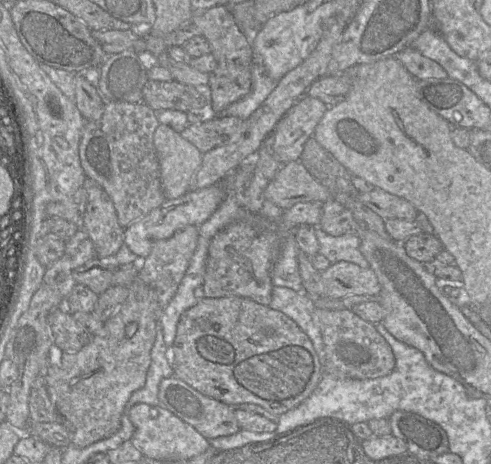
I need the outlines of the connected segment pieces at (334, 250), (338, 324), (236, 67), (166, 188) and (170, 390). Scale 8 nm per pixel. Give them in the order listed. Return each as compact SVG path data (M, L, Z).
M315 226L315 235L319 243L318 252L324 255L331 264L347 261L361 268L370 268L370 264L360 251L361 241L354 230L341 236L331 236L319 226Z
M316 308L313 321L320 329L324 344L324 374L337 378L370 379L386 376L395 368L392 348L377 331L376 325L360 318L349 309Z
M217 5L205 10L193 11L193 22L210 44L211 54L217 65L209 73L209 88L211 93L211 110L220 115L230 104L245 97L252 89L252 65L254 53L250 38L244 34L236 23L227 5Z
M159 124L153 134L162 190L166 199L176 199L190 191L190 181L202 162L201 153L171 127Z
M175 376L161 381L158 397L162 408L169 410L182 421L191 425L207 440L231 435L240 430L234 414L235 406L205 396Z

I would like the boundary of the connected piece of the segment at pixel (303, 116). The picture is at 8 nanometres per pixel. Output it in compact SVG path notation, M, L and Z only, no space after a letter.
M304 95L278 121L270 136L272 154L281 165L300 160L306 141L328 108L318 98Z

